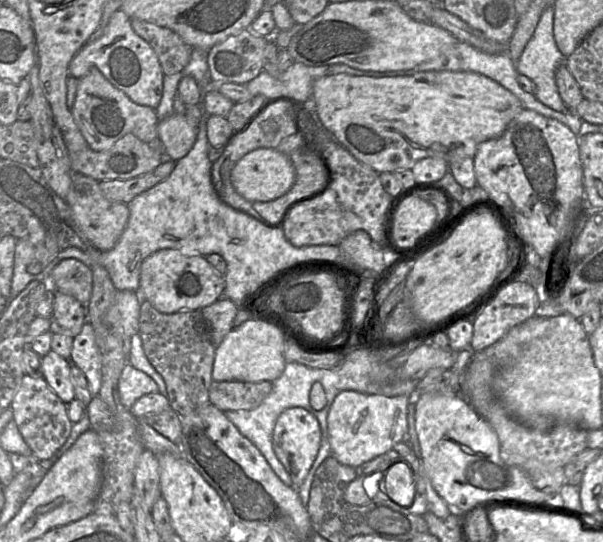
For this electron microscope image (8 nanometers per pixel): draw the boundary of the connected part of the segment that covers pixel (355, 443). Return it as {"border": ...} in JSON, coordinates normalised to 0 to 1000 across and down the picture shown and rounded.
{"border":[[[590,721],[564,723],[542,771],[549,841],[566,856],[594,862],[650,830],[675,804],[677,749],[678,734],[668,729],[640,732]]]}

